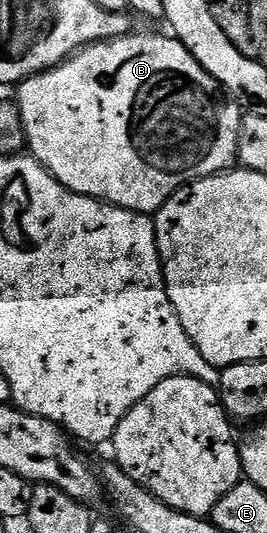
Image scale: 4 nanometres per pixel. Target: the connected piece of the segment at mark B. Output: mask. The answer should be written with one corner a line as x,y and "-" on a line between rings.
131,32
125,34
123,38
113,38
111,42
93,42
67,58
65,62
61,62
59,66
53,66
50,70
45,70
43,74
33,74
31,78
17,83
16,105
26,133
26,146
34,159
61,186
67,186
69,190
77,194
86,194
89,198
96,198
99,202
109,202
112,206
153,216
181,186
187,186
189,182
196,182
199,178
210,178
214,174
221,174
235,165
238,157
238,137
244,117
243,107
227,97
217,80
194,59
190,49
177,36
166,34

